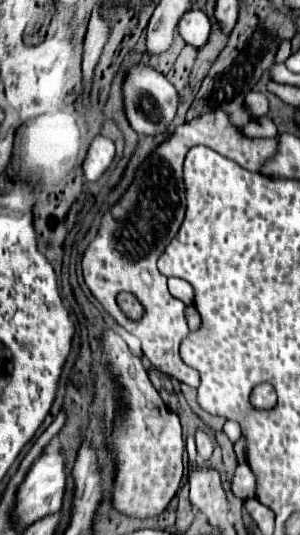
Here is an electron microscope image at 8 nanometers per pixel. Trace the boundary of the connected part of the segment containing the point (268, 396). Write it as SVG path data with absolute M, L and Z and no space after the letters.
M257 384L251 392L251 404L255 408L273 408L277 402L277 394L271 384Z

